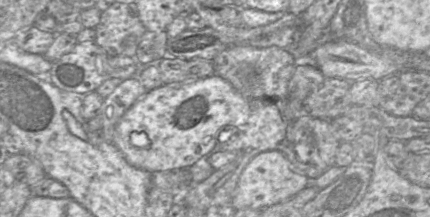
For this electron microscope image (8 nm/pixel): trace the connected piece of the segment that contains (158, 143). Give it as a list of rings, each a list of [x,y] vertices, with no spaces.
[[[216,73],[188,83],[163,84],[147,91],[119,120],[113,144],[127,162],[149,173],[188,169],[216,150],[219,135],[228,127],[243,128],[249,122],[249,101]]]

